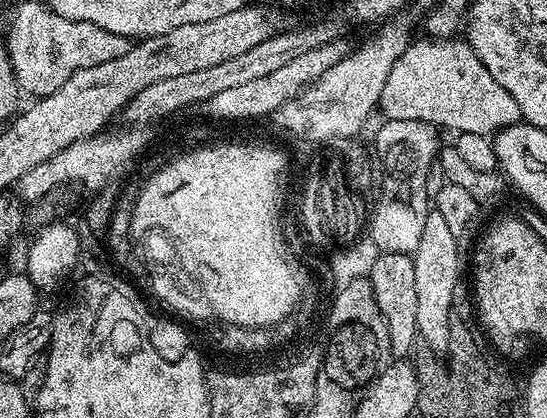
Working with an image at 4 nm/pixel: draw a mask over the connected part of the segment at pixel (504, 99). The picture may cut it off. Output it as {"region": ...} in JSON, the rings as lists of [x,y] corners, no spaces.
{"region":[[[455,38],[422,41],[411,42],[393,64],[389,80],[385,80],[378,109],[381,114],[383,110],[382,117],[386,121],[417,120],[444,131],[455,130],[459,134],[477,132],[488,136],[494,136],[520,121],[517,100],[513,100],[513,96],[493,80],[493,76],[489,76],[489,68],[481,64],[470,42]]]}

